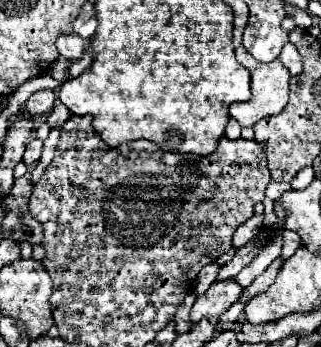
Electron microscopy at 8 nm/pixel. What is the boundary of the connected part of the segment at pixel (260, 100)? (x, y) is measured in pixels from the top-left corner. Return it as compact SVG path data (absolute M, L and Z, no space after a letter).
M243 47L235 49L235 55L237 55L237 61L243 67L247 67L251 73L251 99L245 103L233 103L229 107L229 111L231 111L231 117L239 121L241 127L253 127L263 117L271 117L271 115L277 115L283 111L283 107L289 101L289 77L291 77L291 73L279 61L273 61L273 63L257 61Z

